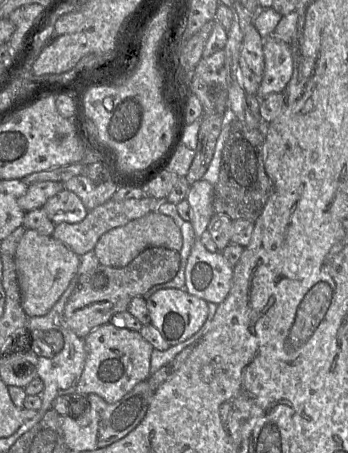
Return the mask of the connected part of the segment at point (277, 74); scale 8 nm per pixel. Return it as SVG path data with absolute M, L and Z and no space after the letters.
M273 36L263 39L264 74L257 96L264 98L283 92L292 76L292 51L289 43Z

